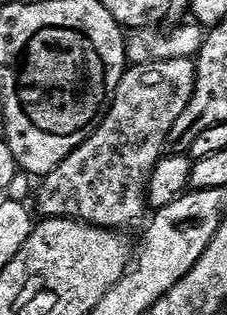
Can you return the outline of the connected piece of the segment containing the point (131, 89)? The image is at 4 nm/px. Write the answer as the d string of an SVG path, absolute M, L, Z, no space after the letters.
M165 57L148 62L148 65L132 64L128 68L99 124L91 130L89 139L85 139L81 147L77 147L52 173L42 178L40 185L43 186L40 189L38 186L37 197L39 193L39 209L44 218L71 217L103 229L127 231L134 221L142 222L148 216L147 182L151 180L155 164L164 156L173 123L177 123L177 119L181 119L181 111L189 107L195 90L196 67L196 62L189 57Z

